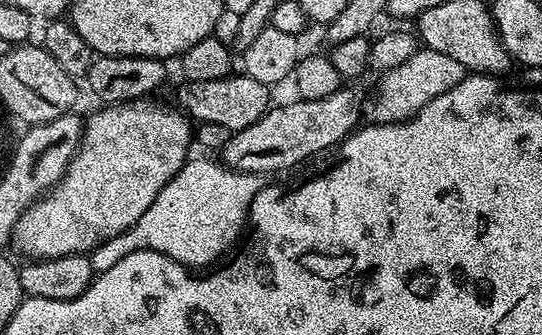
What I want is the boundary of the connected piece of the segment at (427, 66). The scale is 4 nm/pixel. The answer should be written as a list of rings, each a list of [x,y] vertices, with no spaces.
[[[422,47],[411,54],[411,58],[403,62],[403,66],[395,66],[395,70],[380,77],[381,85],[377,88],[377,97],[371,100],[372,123],[397,124],[401,120],[411,119],[419,110],[423,110],[423,106],[427,106],[427,102],[451,90],[466,75],[467,69],[455,62],[455,58],[447,58],[447,54],[439,54],[439,50]]]

